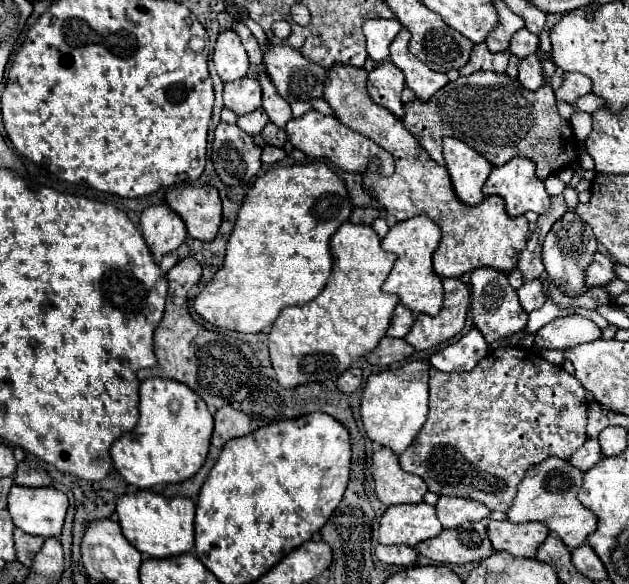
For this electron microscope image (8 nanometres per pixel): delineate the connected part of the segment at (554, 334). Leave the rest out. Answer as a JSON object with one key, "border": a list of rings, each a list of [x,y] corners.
{"border":[[[578,315],[556,317],[548,325],[544,325],[534,339],[534,345],[540,349],[570,349],[580,343],[596,341],[602,337],[600,327],[588,319]]]}

